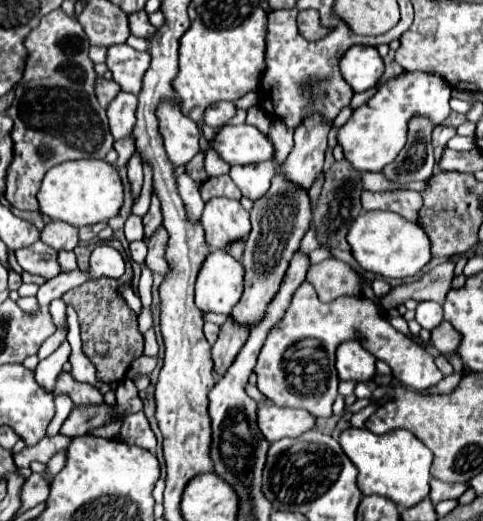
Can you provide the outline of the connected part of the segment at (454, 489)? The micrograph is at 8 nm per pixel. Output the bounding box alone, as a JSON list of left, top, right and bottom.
[429,478,467,504]

